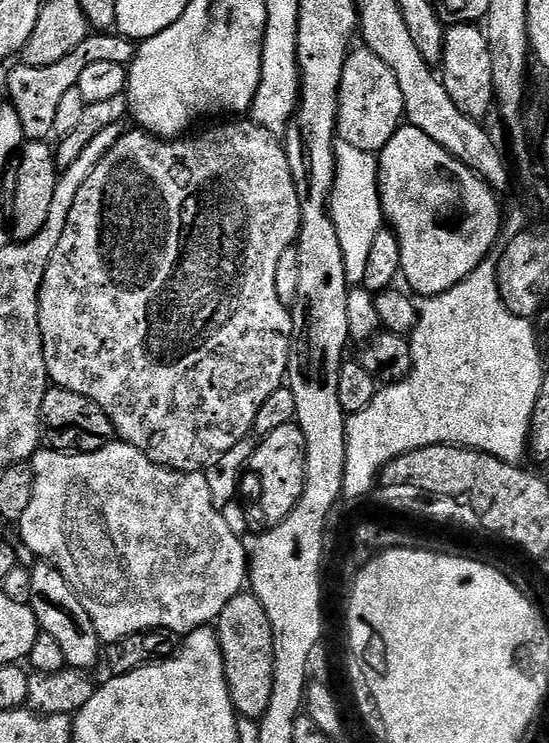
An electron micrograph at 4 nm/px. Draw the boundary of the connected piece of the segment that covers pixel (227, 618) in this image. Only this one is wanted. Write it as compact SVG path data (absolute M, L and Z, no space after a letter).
M242 590L238 595L230 600L220 611L220 615L216 619L217 635L220 638L220 648L225 650L228 648L228 658L224 661L224 673L226 678L232 676L228 681L228 688L233 690L236 688L236 696L232 699L237 713L244 708L239 714L245 721L259 721L266 714L267 708L270 706L270 698L274 690L275 678L275 646L273 644L272 628L267 612L251 591Z

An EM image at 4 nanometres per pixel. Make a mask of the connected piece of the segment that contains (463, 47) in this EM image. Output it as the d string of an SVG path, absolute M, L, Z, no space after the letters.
M453 23L445 27L442 81L450 98L465 115L484 118L493 111L496 91L488 34L483 27L478 27L475 23Z

